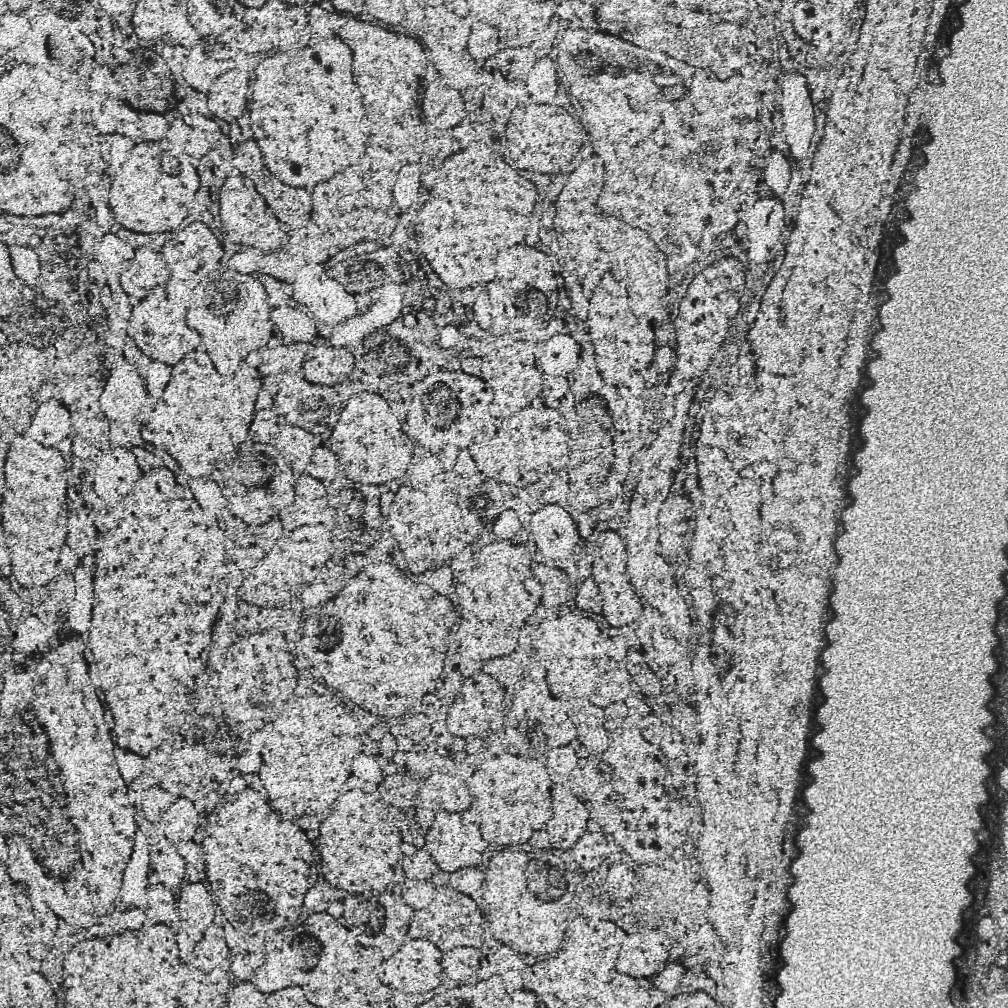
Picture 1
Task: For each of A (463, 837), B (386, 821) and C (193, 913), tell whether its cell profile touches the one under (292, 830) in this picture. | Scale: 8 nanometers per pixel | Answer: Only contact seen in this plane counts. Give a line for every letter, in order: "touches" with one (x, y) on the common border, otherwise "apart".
A: apart
B: touches (317, 860)
C: touches (209, 892)

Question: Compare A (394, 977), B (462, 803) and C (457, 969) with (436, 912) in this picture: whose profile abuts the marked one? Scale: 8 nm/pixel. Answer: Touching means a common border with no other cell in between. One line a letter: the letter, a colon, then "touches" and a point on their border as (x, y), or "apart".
A: touches (428, 940)
B: apart
C: touches (462, 945)

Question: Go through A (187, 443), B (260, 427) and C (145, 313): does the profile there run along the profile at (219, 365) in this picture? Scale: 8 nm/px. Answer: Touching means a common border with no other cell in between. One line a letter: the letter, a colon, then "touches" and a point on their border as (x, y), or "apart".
A: touches (217, 371)
B: apart
C: touches (190, 329)

